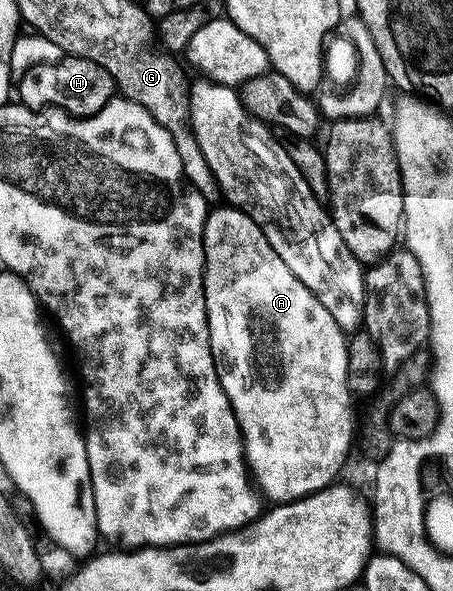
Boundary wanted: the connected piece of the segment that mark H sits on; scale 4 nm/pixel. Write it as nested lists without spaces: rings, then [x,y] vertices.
[[[64,57],[57,63],[35,65],[27,70],[20,82],[16,84],[16,98],[32,111],[56,109],[74,117],[94,115],[115,98],[117,82],[113,75],[95,60],[76,57]]]

